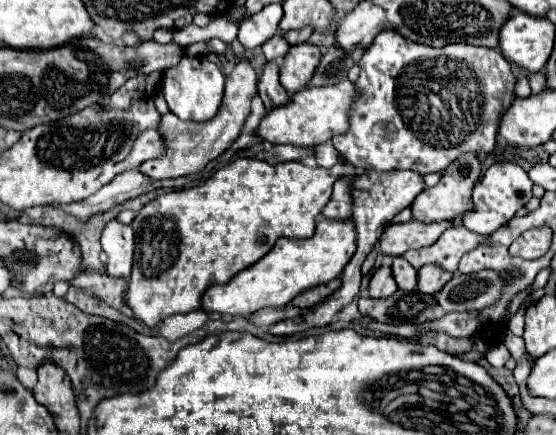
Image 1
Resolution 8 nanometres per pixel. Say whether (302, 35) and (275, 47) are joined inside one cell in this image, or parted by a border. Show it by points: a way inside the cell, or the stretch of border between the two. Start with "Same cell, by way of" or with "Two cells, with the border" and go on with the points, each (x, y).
Two cells, with the border (281, 32), (281, 35), (287, 40), (287, 43), (291, 47)

